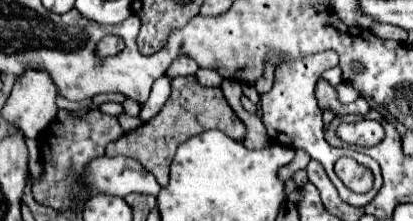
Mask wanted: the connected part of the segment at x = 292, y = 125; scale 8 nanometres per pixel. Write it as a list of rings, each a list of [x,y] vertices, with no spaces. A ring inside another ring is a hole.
[[[331,49],[323,51],[323,53],[317,53],[317,55],[307,55],[305,59],[297,59],[297,61],[289,61],[289,63],[283,63],[277,67],[275,71],[275,83],[273,83],[273,89],[269,93],[261,93],[260,103],[261,111],[263,111],[263,125],[267,127],[267,133],[271,137],[273,143],[279,143],[279,145],[287,145],[287,147],[295,147],[295,149],[303,149],[307,151],[313,159],[317,159],[329,179],[333,181],[333,185],[337,187],[341,199],[349,205],[367,205],[375,193],[381,189],[381,169],[377,165],[375,159],[363,155],[363,153],[357,153],[357,151],[351,151],[351,149],[337,149],[337,147],[331,147],[325,137],[323,137],[323,123],[321,123],[321,109],[317,107],[317,99],[315,99],[315,83],[319,79],[319,75],[328,69],[335,67],[339,63],[339,55],[337,51]],[[343,155],[349,155],[353,159],[357,159],[361,165],[369,167],[375,175],[375,183],[373,183],[373,189],[369,193],[363,193],[363,195],[357,195],[353,193],[351,189],[347,189],[341,179],[333,173],[333,165],[339,157]]]

